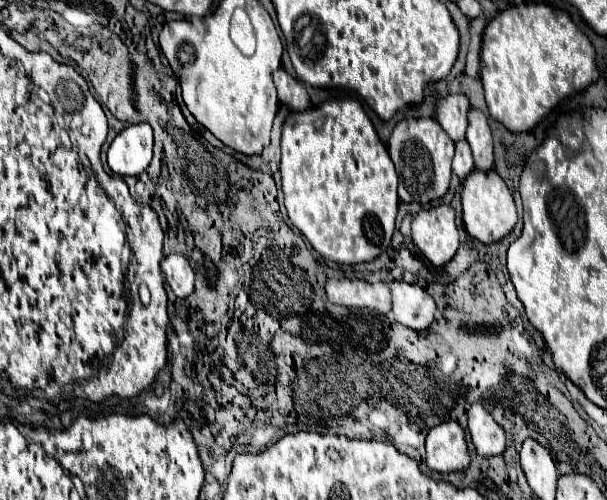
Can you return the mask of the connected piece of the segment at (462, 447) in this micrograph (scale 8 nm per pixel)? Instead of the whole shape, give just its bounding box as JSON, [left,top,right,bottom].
[426,422,470,472]

